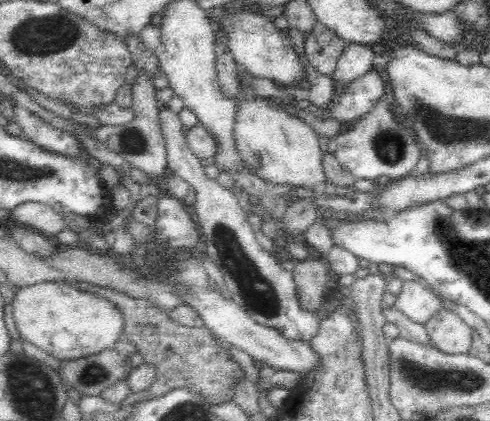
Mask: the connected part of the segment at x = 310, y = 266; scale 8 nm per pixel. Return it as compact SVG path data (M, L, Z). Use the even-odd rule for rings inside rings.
M317 256L295 262L292 274L302 309L319 312L327 296L328 272L326 261Z

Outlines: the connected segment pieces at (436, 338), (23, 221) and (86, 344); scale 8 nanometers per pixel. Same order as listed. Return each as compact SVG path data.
M441 307L424 325L430 341L438 350L448 354L470 353L474 329L456 312Z
M36 201L24 202L12 208L7 219L13 224L32 228L46 237L56 236L68 228L62 213L55 212L50 205Z
M65 281L41 282L32 286L20 287L11 301L13 319L20 336L30 344L38 346L59 362L85 358L115 346L116 340L123 335L124 315L110 299L92 291L84 291L68 285Z

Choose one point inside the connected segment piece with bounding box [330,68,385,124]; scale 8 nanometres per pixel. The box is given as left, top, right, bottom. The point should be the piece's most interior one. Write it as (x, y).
(360, 96)

